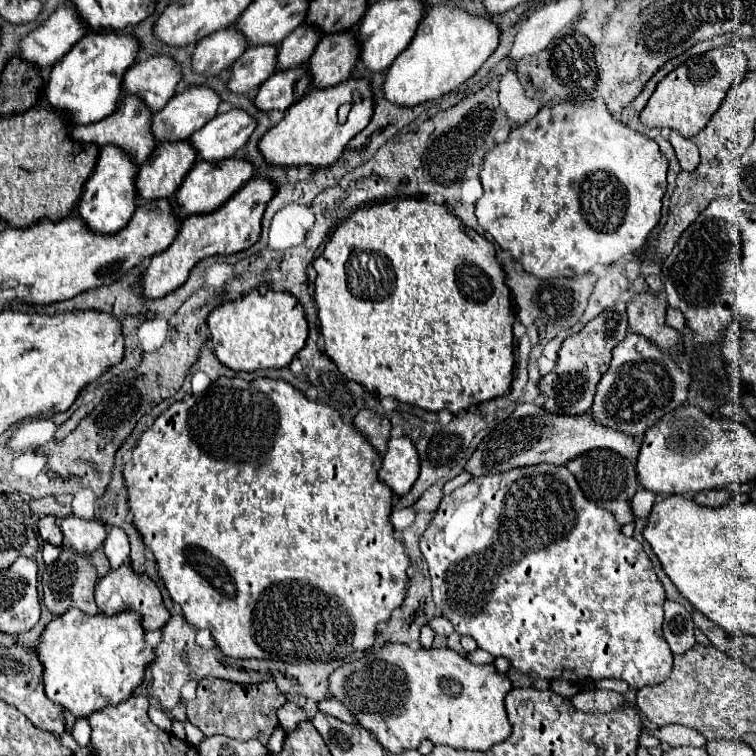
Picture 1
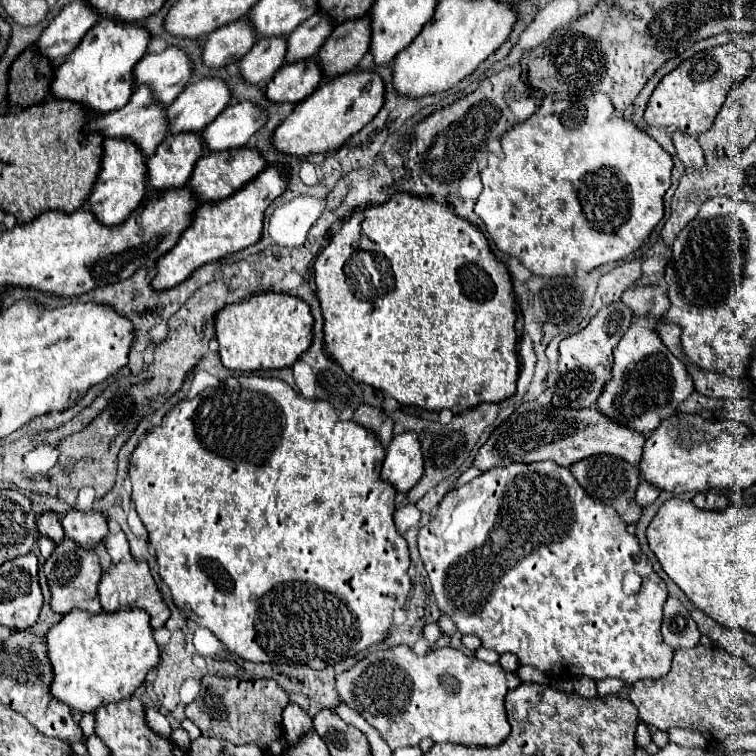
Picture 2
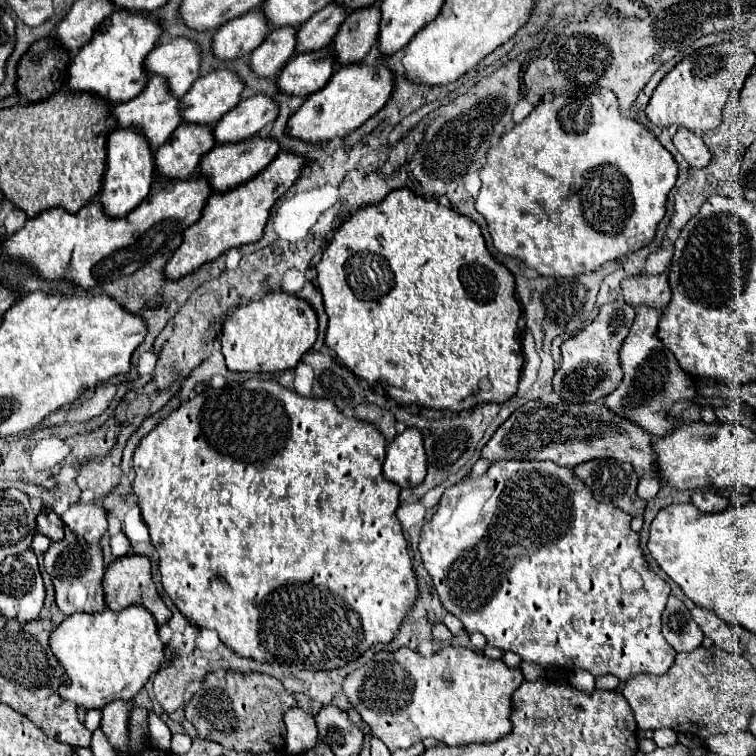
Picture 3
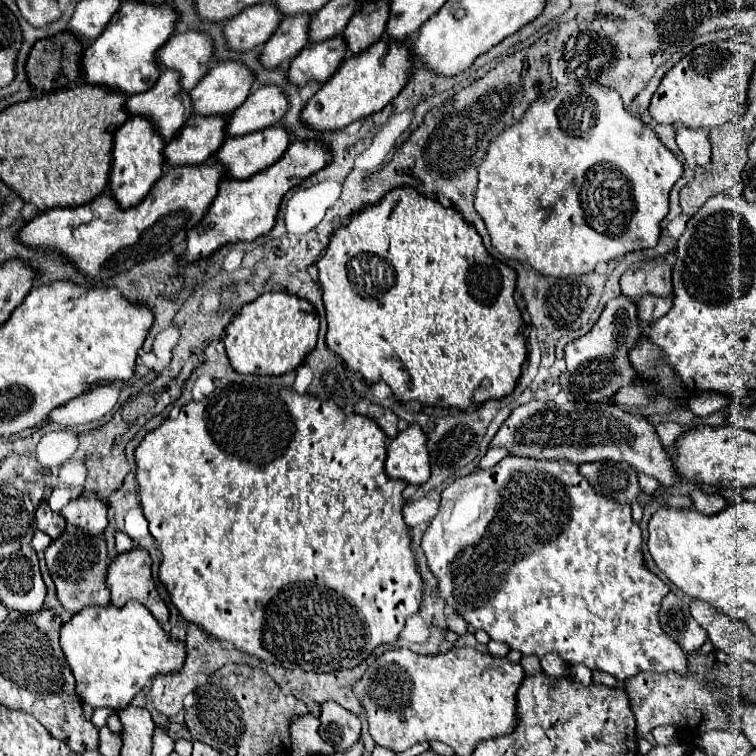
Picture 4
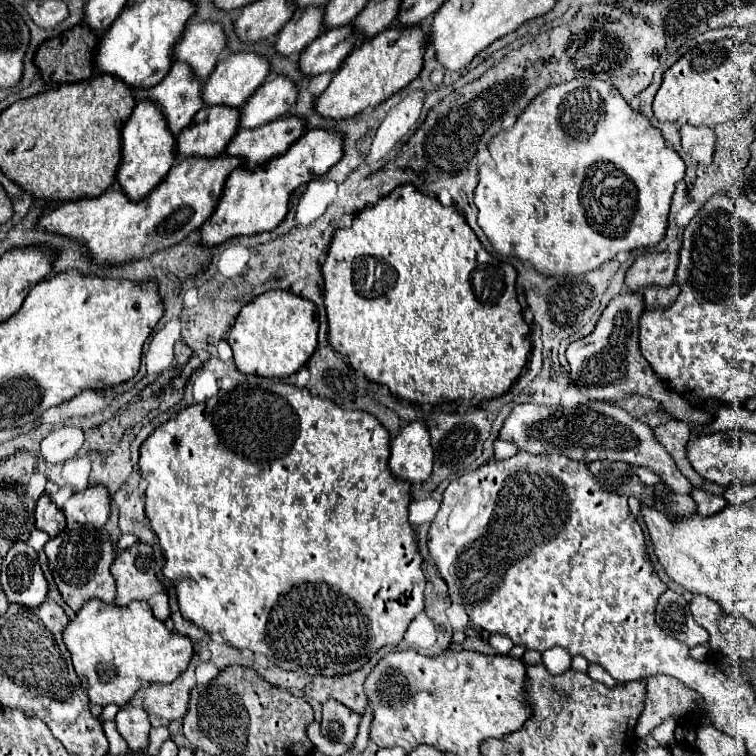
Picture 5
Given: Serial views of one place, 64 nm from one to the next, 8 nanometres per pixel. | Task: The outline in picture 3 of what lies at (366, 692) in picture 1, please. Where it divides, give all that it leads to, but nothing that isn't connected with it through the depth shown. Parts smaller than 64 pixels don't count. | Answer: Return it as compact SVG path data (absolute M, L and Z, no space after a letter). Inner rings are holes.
M446 646L432 656L420 656L410 648L398 648L394 652L376 652L364 666L348 674L342 682L342 692L362 720L372 728L390 752L396 748L410 748L424 738L436 738L450 746L462 746L472 742L496 742L510 734L510 696L522 684L520 668L508 668L502 660L490 660L470 648Z

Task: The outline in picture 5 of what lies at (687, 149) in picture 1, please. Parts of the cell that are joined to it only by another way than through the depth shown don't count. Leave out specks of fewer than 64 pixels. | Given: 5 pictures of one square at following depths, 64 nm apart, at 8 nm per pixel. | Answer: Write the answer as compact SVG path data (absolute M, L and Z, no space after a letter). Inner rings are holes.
M684 124L680 128L680 136L682 136L682 148L688 156L692 156L698 164L710 164L712 162L714 142L716 142L712 128Z

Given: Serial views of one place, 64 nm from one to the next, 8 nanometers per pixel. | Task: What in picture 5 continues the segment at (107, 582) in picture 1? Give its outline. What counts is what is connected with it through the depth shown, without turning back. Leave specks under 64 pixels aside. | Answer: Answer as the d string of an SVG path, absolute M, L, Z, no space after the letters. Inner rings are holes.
M136 542L132 548L118 552L118 556L110 568L112 578L116 582L116 602L118 602L118 606L126 606L130 600L144 600L150 604L154 616L164 622L170 616L168 594L166 594L166 588L156 578L150 556L152 556L152 546L142 544L142 542Z

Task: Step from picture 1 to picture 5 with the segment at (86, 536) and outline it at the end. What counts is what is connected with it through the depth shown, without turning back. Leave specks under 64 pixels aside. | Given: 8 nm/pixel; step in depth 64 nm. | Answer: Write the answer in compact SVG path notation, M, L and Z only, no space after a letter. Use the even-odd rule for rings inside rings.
M88 486L76 492L64 506L64 514L74 518L78 524L90 524L94 528L104 528L110 512L110 494L104 486Z

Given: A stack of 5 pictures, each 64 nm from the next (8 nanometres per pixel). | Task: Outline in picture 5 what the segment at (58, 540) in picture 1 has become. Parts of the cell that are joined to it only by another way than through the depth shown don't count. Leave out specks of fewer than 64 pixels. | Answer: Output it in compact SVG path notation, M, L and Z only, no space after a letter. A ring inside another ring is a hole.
M44 494L36 504L36 528L48 532L50 536L58 536L66 526L64 512L56 508L50 498Z

